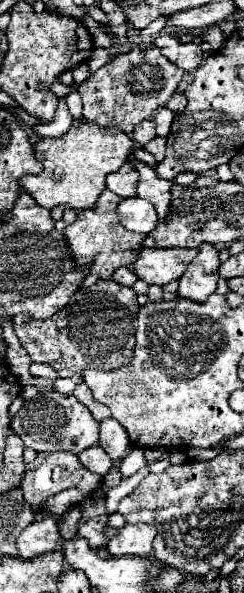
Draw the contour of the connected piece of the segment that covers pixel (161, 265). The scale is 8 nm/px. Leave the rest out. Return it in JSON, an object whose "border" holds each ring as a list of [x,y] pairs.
{"border":[[[143,249],[131,269],[149,285],[167,285],[179,279],[199,249]]]}

